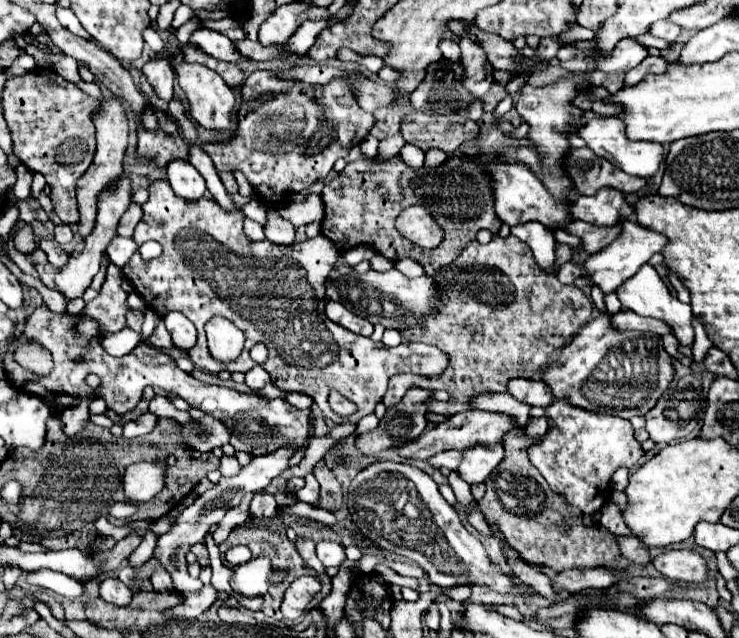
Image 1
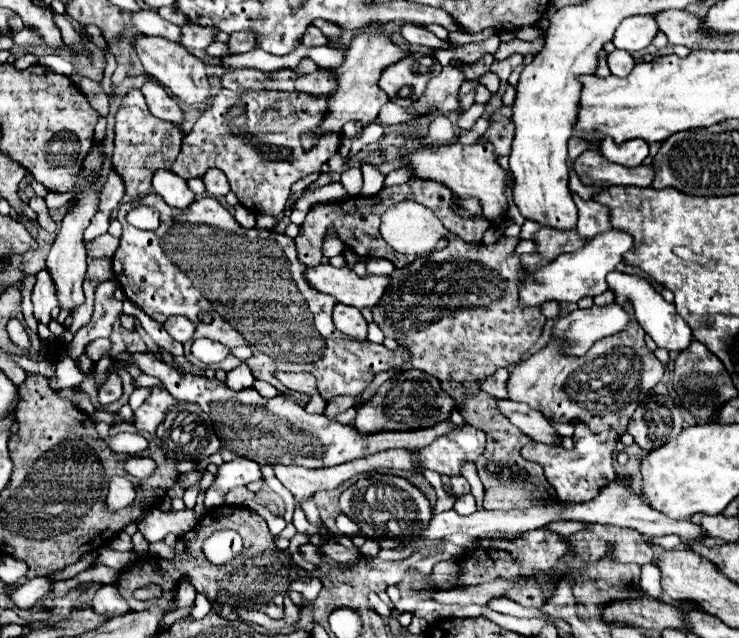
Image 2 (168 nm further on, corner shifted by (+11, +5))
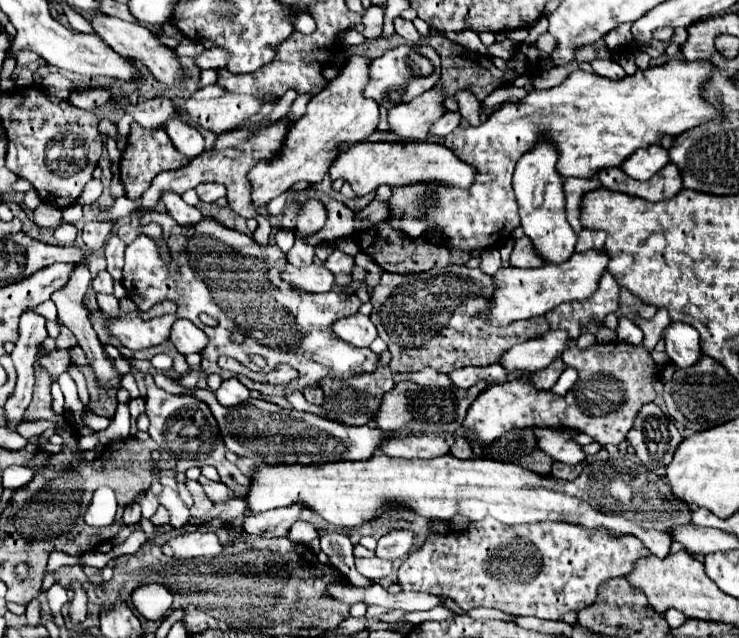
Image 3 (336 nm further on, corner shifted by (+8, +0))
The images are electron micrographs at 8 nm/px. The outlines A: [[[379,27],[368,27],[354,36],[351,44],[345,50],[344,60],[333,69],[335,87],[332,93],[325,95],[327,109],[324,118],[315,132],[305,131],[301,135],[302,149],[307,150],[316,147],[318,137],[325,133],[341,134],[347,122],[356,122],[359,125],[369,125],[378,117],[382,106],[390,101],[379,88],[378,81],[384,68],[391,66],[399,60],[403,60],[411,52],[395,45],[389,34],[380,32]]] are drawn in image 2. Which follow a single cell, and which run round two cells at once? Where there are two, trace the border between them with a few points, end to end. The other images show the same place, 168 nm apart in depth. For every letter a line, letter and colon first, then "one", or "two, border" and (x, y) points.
A: one

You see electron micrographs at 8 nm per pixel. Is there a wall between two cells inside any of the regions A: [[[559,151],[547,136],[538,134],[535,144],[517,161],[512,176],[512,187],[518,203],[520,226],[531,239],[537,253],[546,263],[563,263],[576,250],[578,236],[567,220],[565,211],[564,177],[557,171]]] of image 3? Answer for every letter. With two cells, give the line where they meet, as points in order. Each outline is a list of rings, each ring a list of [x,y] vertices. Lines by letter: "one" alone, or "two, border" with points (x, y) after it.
A: one

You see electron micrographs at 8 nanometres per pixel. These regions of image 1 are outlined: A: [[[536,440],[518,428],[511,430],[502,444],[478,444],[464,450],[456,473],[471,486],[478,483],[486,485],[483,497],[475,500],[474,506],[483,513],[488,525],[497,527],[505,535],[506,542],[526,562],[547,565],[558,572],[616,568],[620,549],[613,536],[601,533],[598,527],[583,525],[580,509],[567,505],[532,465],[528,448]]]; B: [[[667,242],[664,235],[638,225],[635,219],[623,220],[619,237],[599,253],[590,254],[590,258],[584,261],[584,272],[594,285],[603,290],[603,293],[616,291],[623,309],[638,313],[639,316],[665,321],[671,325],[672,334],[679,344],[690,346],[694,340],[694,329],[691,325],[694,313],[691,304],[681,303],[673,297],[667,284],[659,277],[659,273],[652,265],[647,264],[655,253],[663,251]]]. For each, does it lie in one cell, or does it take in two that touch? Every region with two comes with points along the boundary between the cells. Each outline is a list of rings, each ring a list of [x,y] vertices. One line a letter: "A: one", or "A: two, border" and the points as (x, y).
A: two, border (502, 444), (504, 457), (484, 483)
B: two, border (646, 264), (629, 276), (616, 290)

